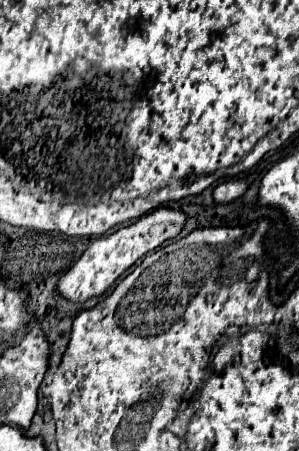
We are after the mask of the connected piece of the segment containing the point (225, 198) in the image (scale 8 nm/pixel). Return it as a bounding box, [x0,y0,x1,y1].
[214,178,248,204]

